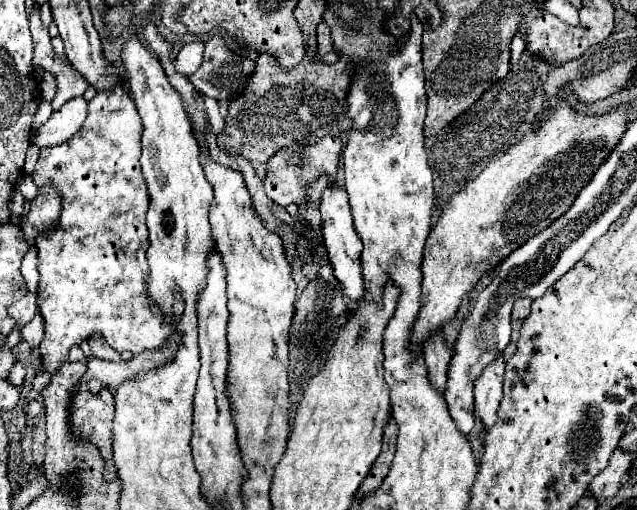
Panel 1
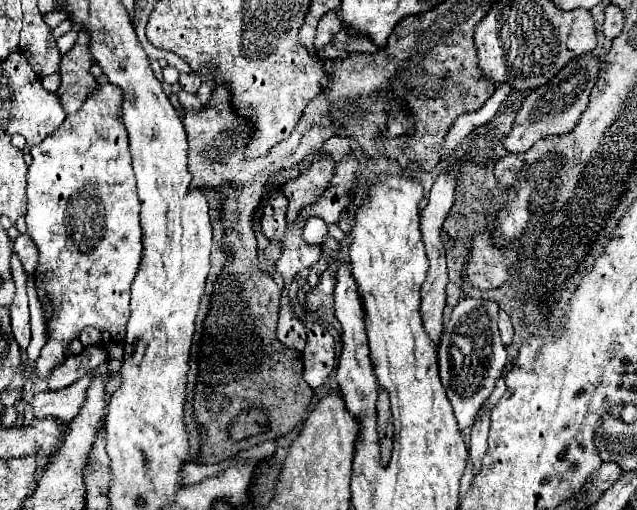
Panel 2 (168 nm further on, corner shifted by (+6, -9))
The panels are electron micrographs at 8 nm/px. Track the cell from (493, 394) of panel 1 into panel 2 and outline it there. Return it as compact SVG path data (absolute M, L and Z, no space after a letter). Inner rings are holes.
M480 410L476 414L472 434L470 434L470 460L474 464L474 472L478 472L482 458L488 450L488 432L490 432L490 412Z

